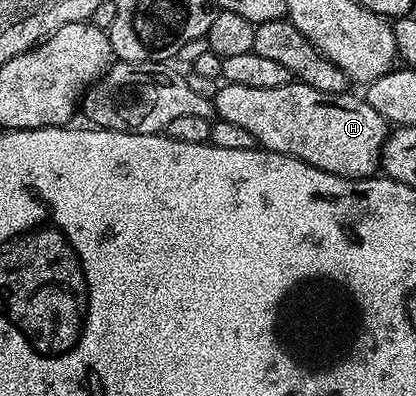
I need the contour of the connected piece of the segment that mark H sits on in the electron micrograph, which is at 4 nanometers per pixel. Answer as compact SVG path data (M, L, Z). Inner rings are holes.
M289 83L282 87L242 87L241 85L221 84L217 88L214 98L214 113L217 118L226 123L234 123L237 127L243 127L246 131L250 131L250 135L254 135L257 146L261 149L268 149L271 153L284 153L288 157L294 159L302 159L302 163L310 163L310 167L318 167L322 171L330 171L339 177L371 177L381 168L380 156L384 150L384 140L388 138L390 126L382 115L378 115L378 111L374 111L374 107L370 107L370 103L363 96L355 97L355 92L346 93L327 93L326 91L318 91L309 85L301 85L299 83Z

